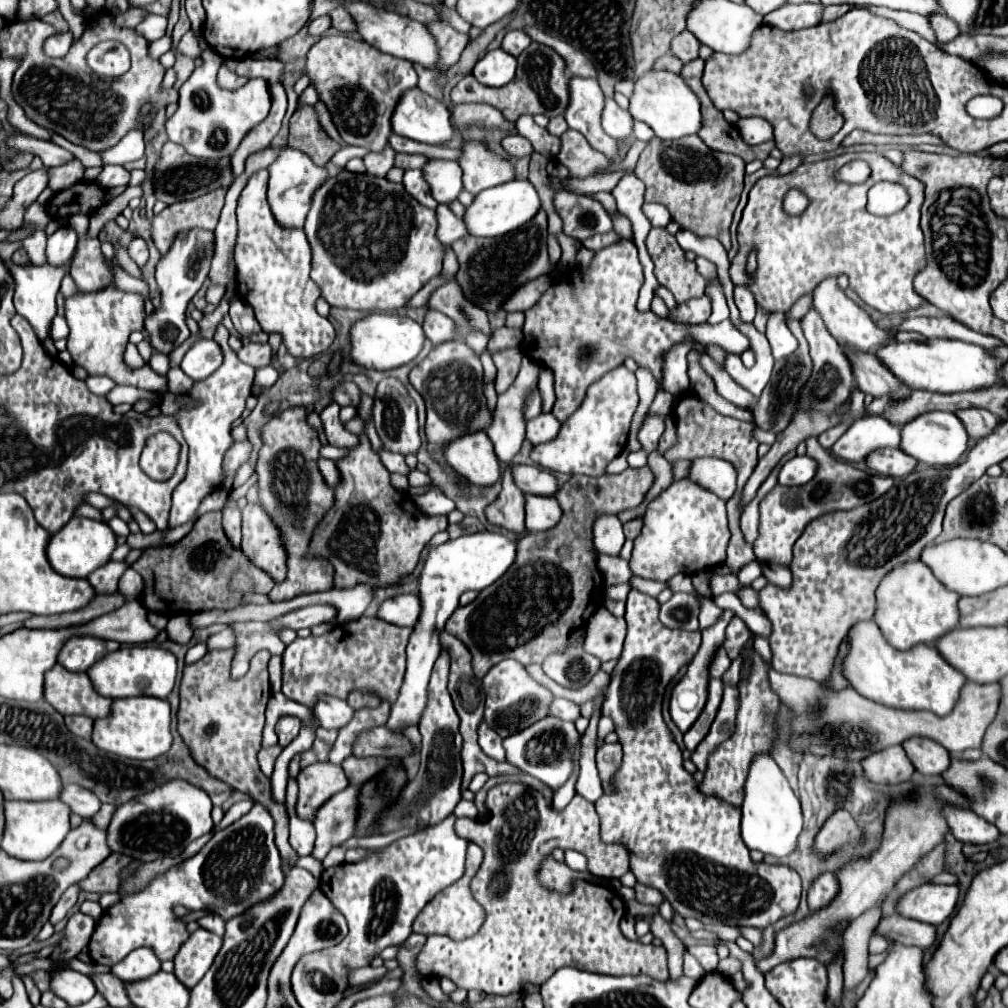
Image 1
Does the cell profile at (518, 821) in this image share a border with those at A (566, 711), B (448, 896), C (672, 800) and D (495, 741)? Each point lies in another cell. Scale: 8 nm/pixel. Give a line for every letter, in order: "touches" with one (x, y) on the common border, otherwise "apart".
A: apart
B: touches (474, 900)
C: touches (610, 843)
D: apart

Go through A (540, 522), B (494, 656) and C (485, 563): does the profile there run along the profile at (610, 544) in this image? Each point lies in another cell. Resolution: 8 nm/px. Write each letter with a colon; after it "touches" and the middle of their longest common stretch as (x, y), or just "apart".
A: apart
B: touches (592, 527)
C: apart

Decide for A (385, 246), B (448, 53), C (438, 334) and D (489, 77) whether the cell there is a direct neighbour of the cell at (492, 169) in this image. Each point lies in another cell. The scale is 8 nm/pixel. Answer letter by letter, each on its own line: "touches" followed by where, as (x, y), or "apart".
A: apart
B: apart
C: apart
D: apart

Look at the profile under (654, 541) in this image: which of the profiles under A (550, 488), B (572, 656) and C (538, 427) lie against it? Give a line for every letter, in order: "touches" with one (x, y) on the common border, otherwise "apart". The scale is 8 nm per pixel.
A: apart
B: apart
C: apart

